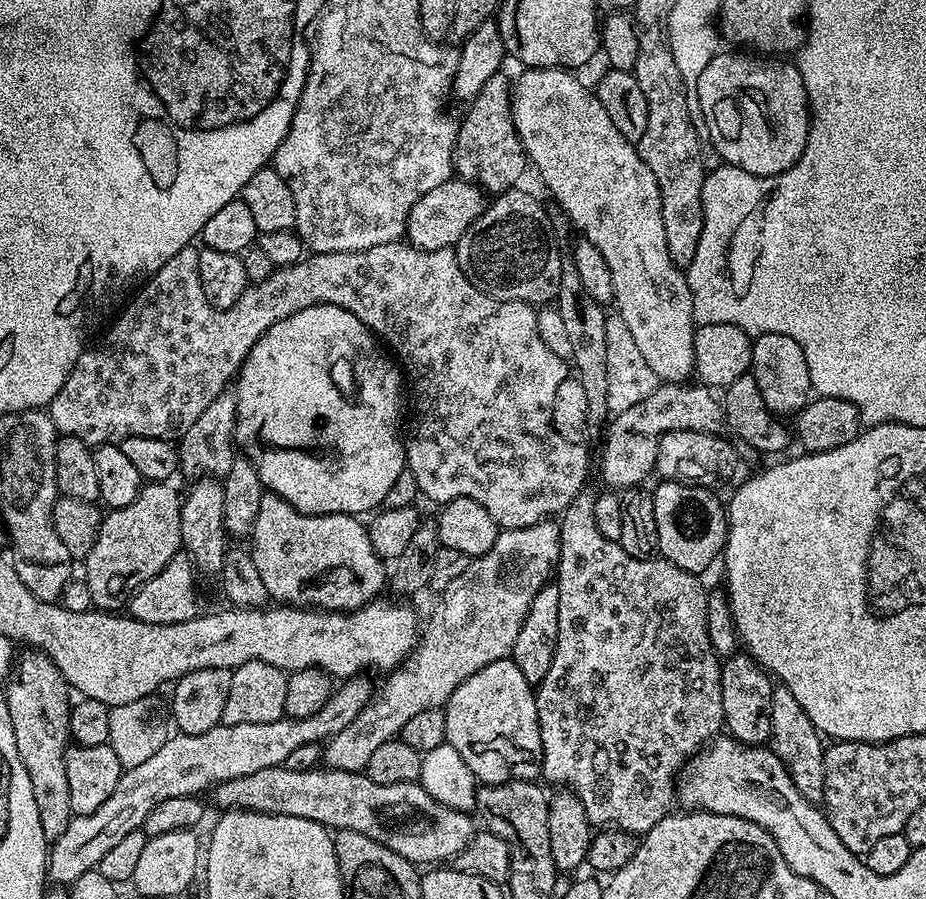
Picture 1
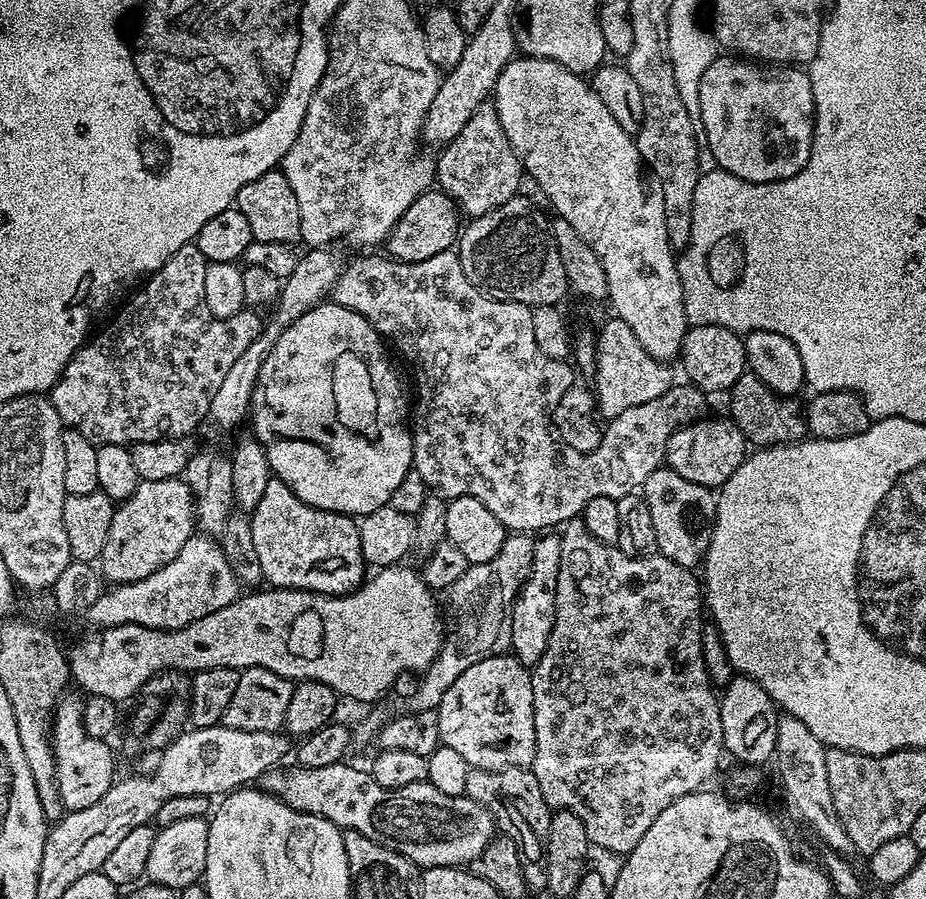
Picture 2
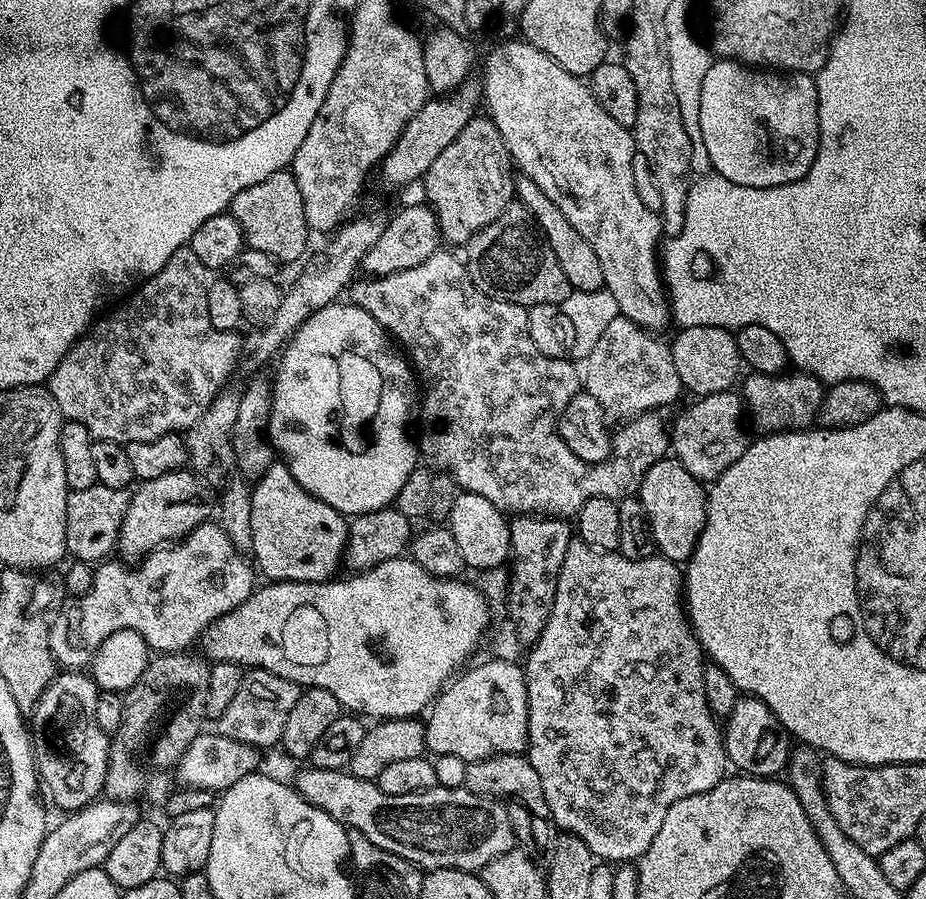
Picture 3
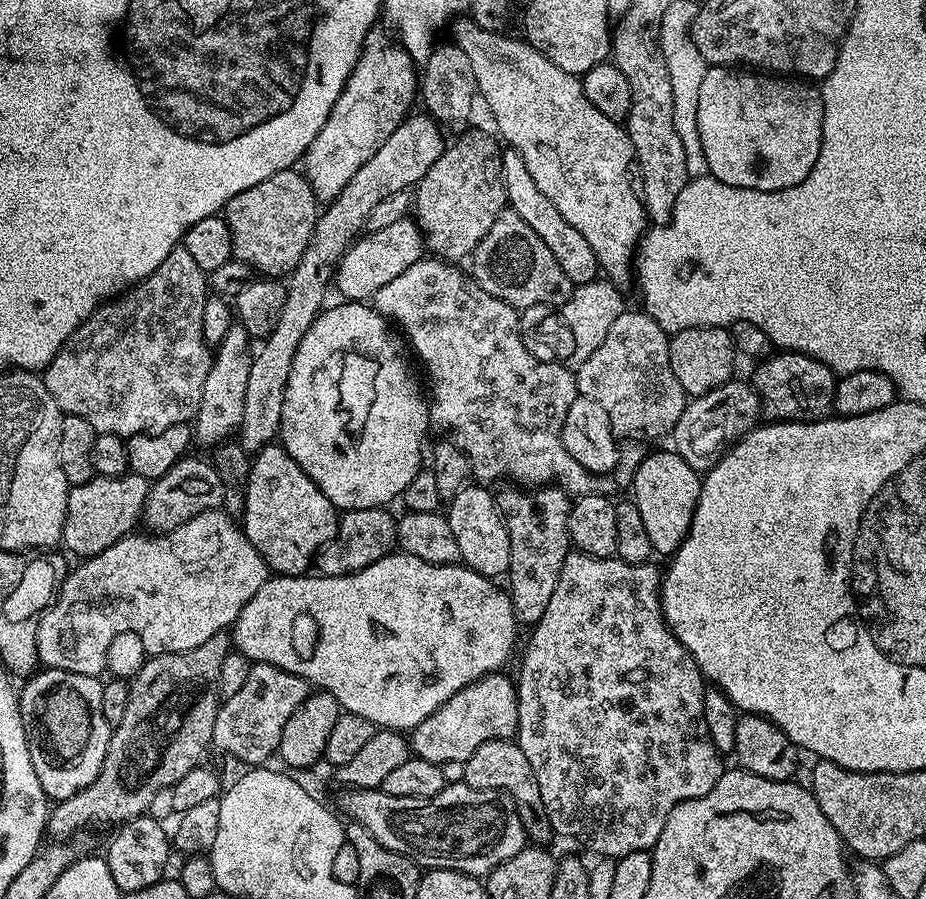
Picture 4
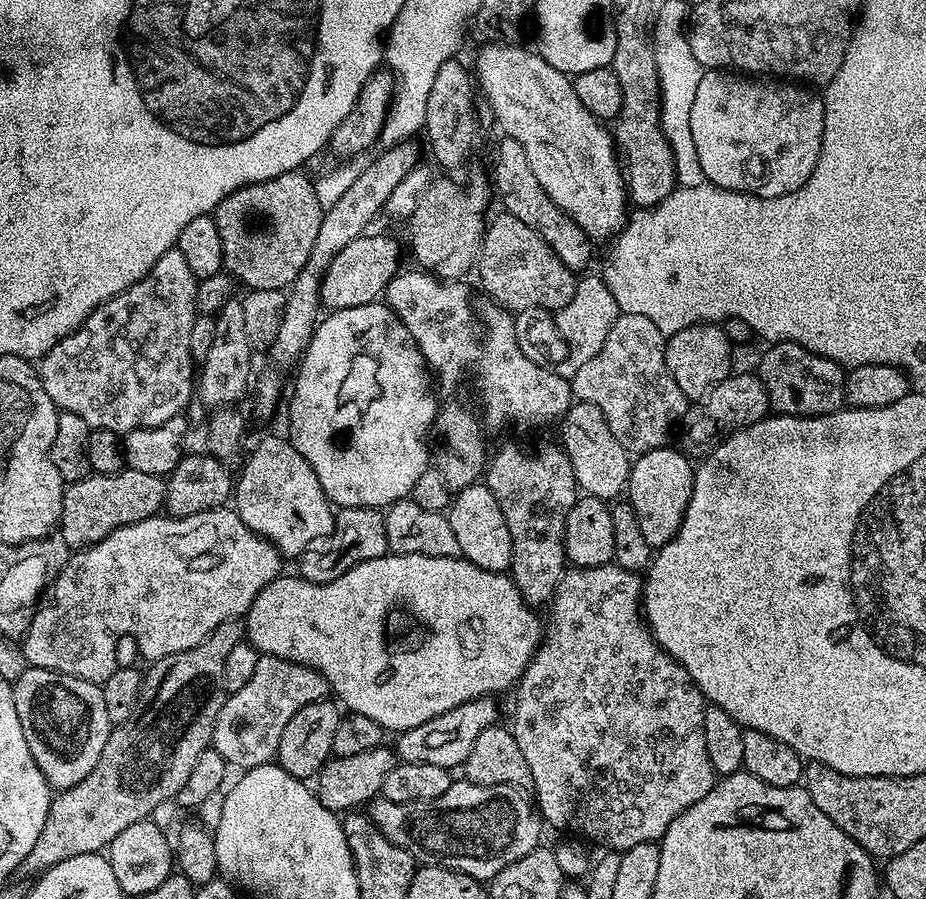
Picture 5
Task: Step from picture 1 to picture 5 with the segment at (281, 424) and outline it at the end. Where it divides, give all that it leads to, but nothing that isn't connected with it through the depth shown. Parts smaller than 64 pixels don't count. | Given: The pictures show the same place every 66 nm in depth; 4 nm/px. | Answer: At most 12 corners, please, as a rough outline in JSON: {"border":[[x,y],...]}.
{"border":[[387,303],[337,308],[295,369],[292,445],[340,508],[430,467],[429,369]]}

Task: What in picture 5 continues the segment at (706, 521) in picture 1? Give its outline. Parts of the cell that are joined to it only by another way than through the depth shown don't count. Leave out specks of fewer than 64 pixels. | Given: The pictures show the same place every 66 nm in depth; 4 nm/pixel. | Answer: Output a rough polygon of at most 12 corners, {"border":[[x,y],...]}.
{"border":[[672,447],[631,461],[627,503],[654,550],[678,534],[694,464]]}

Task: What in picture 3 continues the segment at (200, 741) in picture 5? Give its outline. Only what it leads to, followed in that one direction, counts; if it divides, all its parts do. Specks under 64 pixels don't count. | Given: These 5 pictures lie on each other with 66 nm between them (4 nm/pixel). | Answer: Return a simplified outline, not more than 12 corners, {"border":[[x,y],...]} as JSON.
{"border":[[156,654],[123,693],[103,795],[135,801],[205,727],[209,661]]}

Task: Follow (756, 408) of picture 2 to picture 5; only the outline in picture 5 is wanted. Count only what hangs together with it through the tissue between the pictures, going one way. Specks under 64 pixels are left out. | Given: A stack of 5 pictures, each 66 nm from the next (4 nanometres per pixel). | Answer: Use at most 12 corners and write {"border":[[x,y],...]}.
{"border":[[789,340],[758,375],[782,416],[845,407],[845,369]]}

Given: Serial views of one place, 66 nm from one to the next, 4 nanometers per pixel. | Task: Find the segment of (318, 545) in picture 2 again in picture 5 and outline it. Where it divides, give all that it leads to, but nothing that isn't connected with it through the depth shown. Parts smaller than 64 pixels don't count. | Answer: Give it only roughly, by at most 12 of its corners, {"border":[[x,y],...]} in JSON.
{"border":[[264,436],[234,480],[234,510],[281,557],[336,518],[291,439]]}

